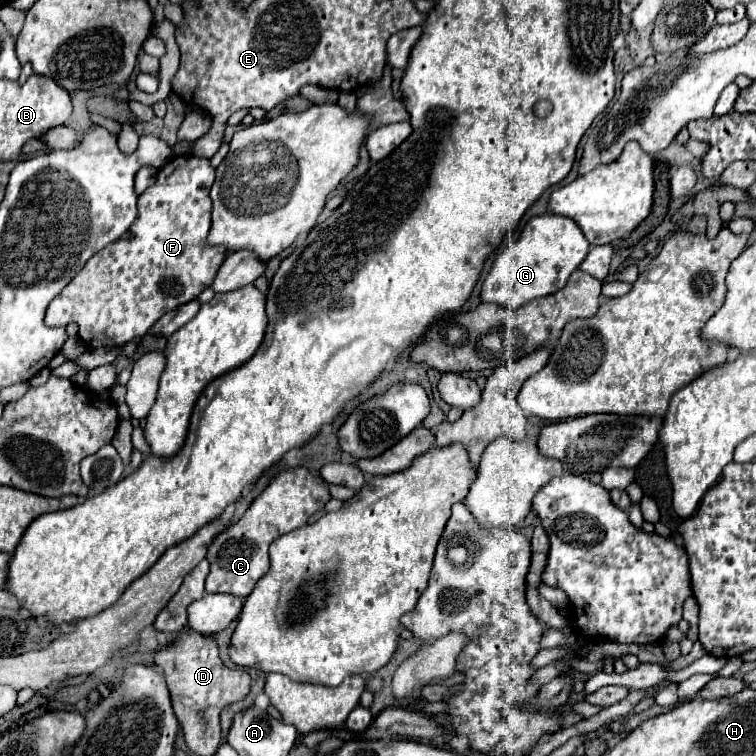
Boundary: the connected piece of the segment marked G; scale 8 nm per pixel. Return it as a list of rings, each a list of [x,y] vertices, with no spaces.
[[[538,215],[532,217],[520,239],[510,242],[502,249],[490,273],[482,285],[482,301],[500,303],[508,309],[518,309],[520,305],[556,293],[566,285],[566,279],[572,271],[578,269],[582,259],[586,259],[590,251],[590,243],[586,241],[580,227],[564,215]]]

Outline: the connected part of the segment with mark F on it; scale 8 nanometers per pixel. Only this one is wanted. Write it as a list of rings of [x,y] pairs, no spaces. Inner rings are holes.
[[[176,155],[172,157],[156,177],[156,183],[150,185],[138,197],[138,217],[132,227],[108,249],[96,253],[88,265],[70,281],[68,287],[50,303],[46,311],[46,325],[66,327],[68,323],[78,323],[78,337],[86,347],[110,347],[124,345],[134,337],[142,337],[148,329],[168,311],[196,299],[204,289],[208,289],[226,259],[226,249],[208,245],[206,237],[210,231],[210,187],[216,179],[216,171],[208,159],[194,155]]]

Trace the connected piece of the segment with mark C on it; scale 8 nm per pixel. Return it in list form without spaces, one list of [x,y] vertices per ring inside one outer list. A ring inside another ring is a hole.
[[[294,467],[288,471],[280,471],[268,487],[252,501],[244,517],[220,533],[208,551],[210,573],[206,577],[208,593],[228,593],[236,597],[248,597],[256,585],[256,581],[268,573],[268,547],[280,535],[286,535],[294,529],[306,525],[308,517],[316,511],[324,509],[326,501],[330,501],[330,493],[326,489],[326,481],[314,477],[304,467]]]

